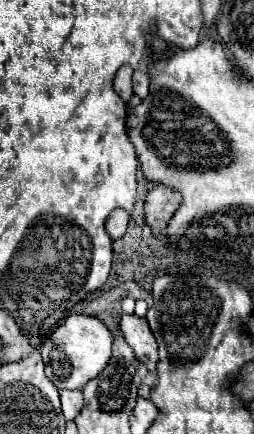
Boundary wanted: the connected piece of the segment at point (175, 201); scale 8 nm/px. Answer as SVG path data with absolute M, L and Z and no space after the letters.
M153 185L145 197L145 221L151 227L153 237L167 235L167 221L181 205L181 193L165 185Z

